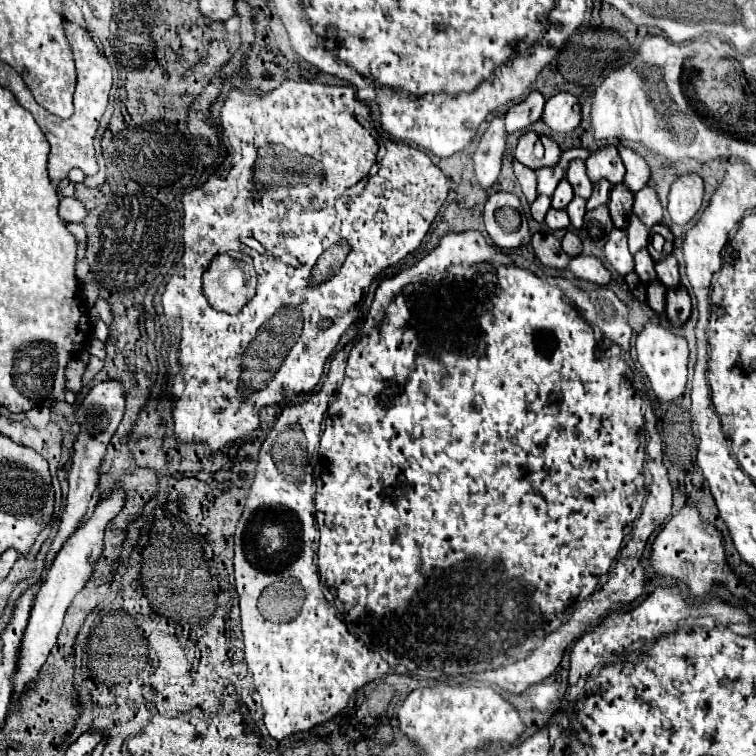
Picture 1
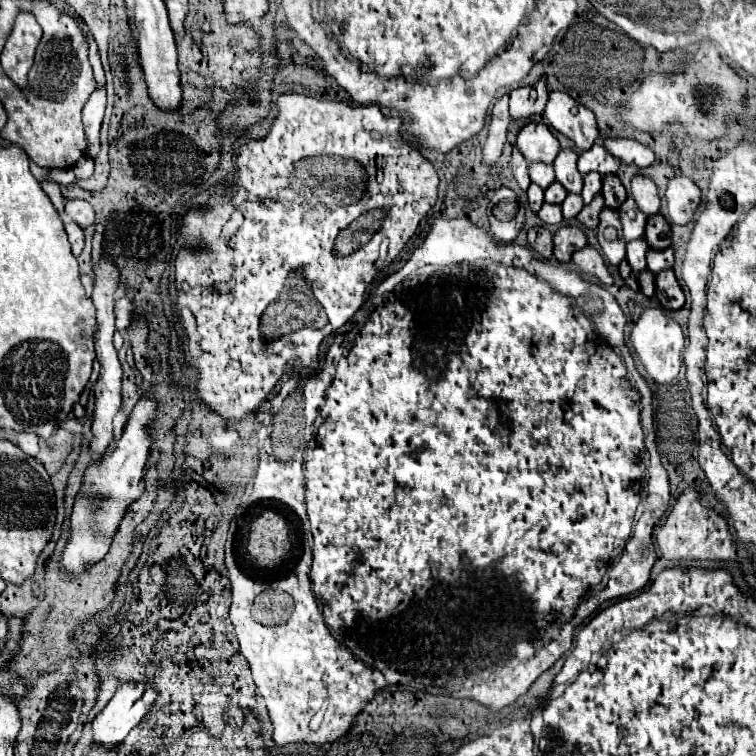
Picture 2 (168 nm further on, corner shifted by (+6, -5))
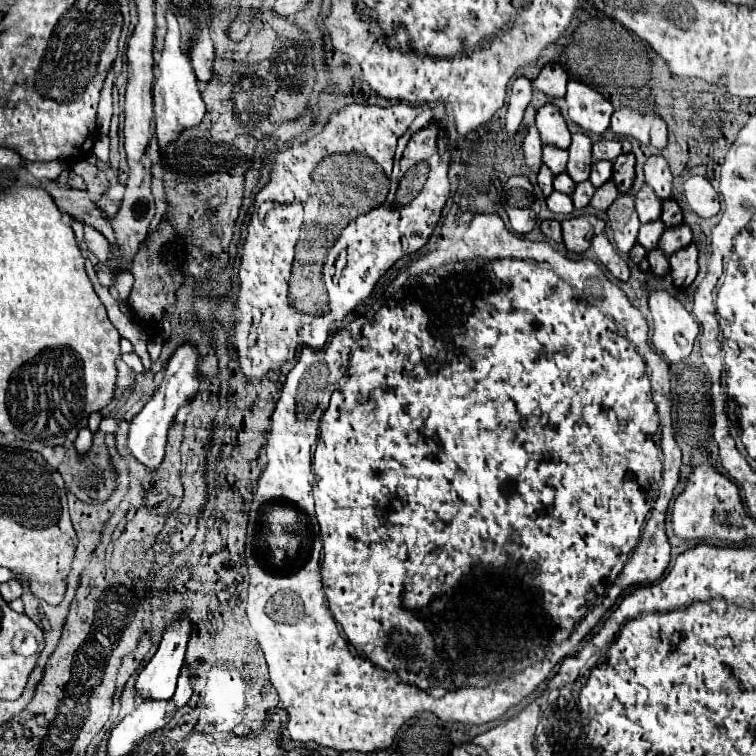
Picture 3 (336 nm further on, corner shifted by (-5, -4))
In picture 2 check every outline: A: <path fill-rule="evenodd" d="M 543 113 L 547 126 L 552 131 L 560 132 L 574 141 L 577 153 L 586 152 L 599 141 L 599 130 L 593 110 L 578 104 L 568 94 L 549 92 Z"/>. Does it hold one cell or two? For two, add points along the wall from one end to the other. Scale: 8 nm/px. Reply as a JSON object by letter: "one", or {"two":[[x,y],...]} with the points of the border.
{"A":"one"}

